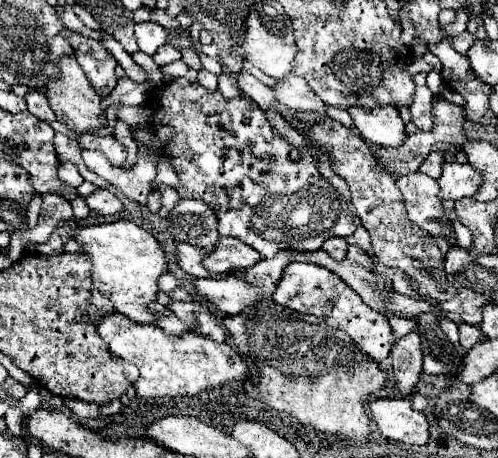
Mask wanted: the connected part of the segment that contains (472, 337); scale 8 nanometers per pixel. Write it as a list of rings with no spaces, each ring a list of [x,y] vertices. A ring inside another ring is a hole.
[[[460,324],[460,344],[462,344],[466,350],[470,350],[470,348],[480,340],[480,336],[482,336],[480,328],[470,326],[470,324]]]

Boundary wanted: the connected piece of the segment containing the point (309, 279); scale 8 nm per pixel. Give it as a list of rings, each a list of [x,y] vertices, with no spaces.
[[[310,262],[288,264],[272,294],[272,300],[296,312],[316,316],[324,320],[330,328],[342,328],[350,336],[350,340],[356,344],[356,348],[376,364],[386,360],[390,354],[392,328],[388,324],[388,318],[384,314],[374,312],[370,306],[366,306],[358,298],[358,294],[346,286],[346,282],[342,282],[336,274],[330,274],[330,270],[318,264],[310,264]]]

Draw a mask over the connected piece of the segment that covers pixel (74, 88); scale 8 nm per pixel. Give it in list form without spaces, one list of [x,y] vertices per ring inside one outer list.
[[[62,56],[58,60],[58,68],[60,68],[60,76],[56,80],[46,82],[44,92],[46,98],[56,114],[56,118],[60,122],[64,122],[68,128],[72,128],[76,134],[82,134],[90,128],[100,128],[100,114],[102,114],[102,106],[100,106],[100,96],[94,94],[94,90],[90,90],[90,82],[86,82],[86,76],[82,74],[82,68],[78,66],[76,58],[72,56]]]

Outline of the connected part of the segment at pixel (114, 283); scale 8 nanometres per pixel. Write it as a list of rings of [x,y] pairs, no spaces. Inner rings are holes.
[[[118,220],[98,226],[80,226],[74,230],[72,238],[80,242],[84,252],[90,256],[92,284],[98,292],[110,298],[114,310],[136,324],[156,322],[158,316],[152,314],[146,306],[148,302],[156,300],[156,280],[162,272],[166,272],[166,258],[158,240],[130,220]]]

